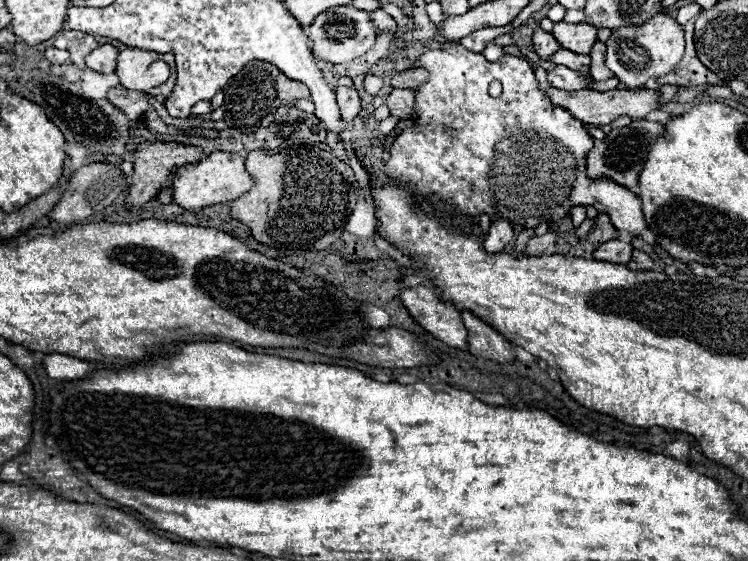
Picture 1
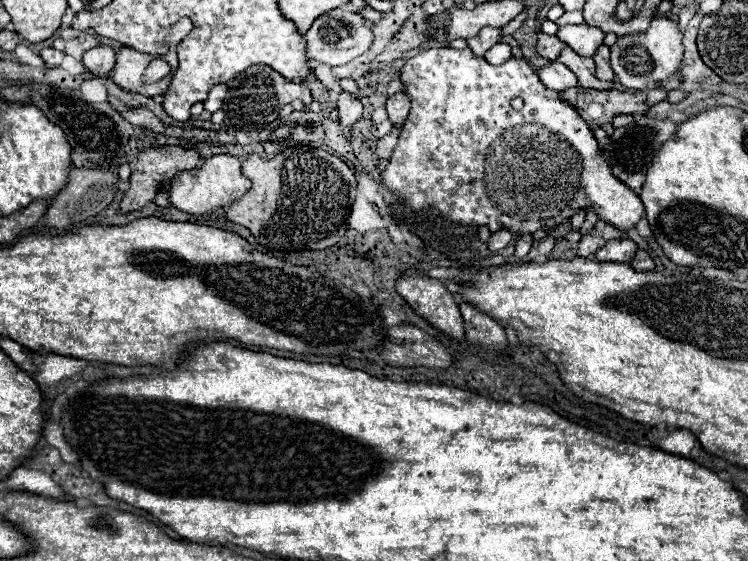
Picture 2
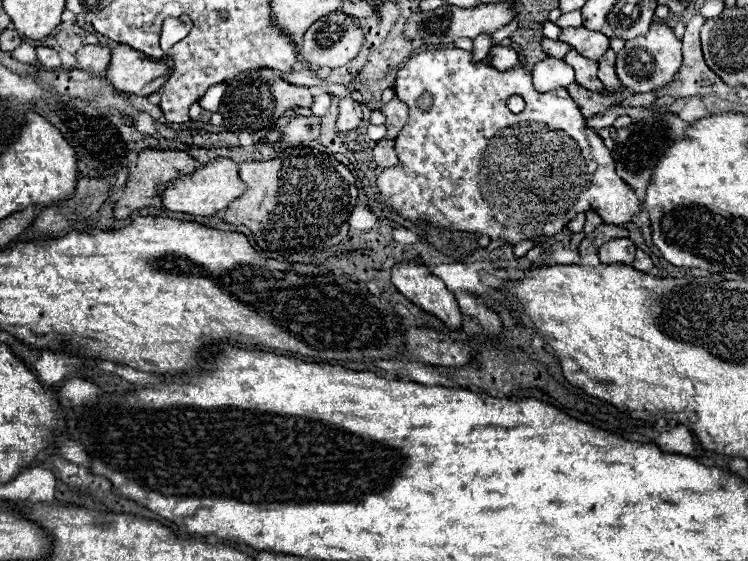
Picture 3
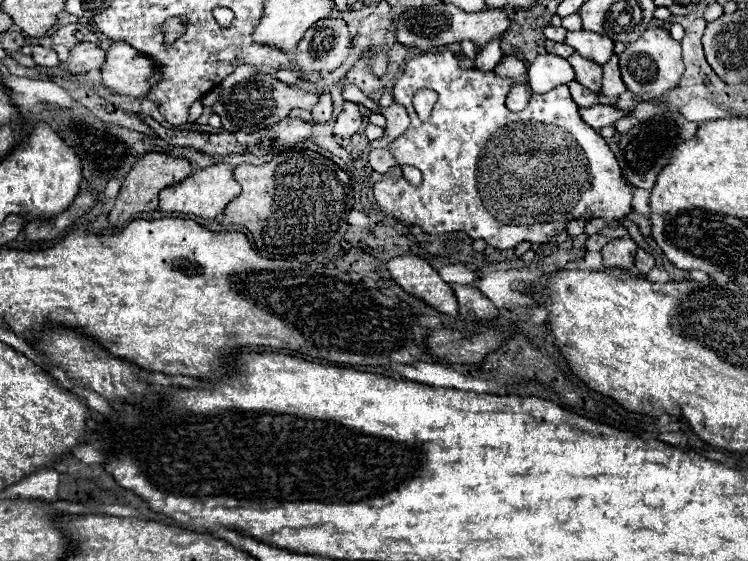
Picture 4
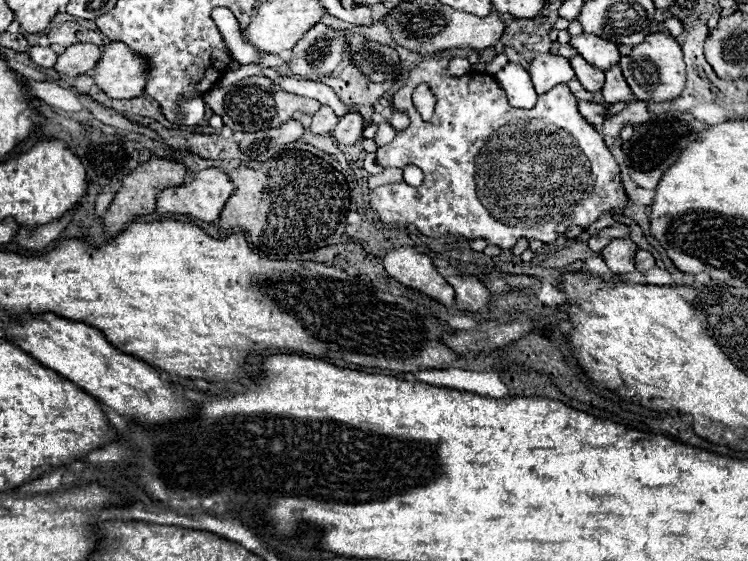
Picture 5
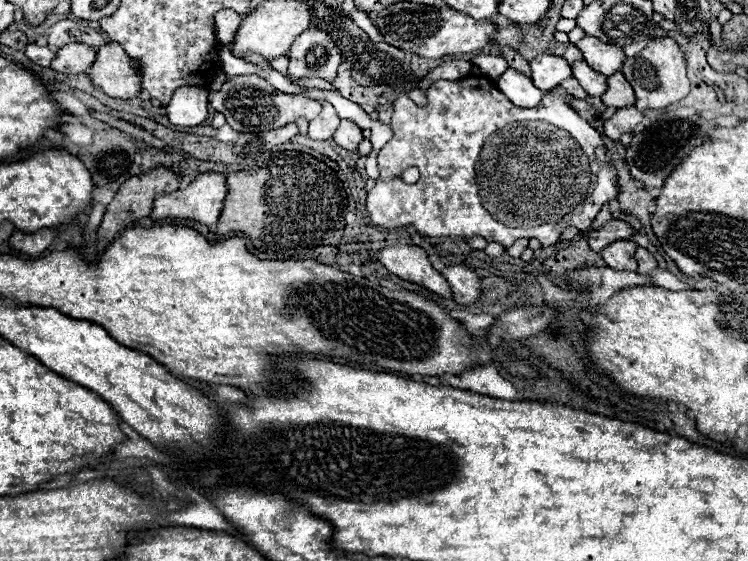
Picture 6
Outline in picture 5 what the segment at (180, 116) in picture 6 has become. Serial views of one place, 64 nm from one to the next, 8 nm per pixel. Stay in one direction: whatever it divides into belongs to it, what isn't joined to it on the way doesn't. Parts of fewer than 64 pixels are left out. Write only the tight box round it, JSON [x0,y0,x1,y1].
[182,96,206,126]

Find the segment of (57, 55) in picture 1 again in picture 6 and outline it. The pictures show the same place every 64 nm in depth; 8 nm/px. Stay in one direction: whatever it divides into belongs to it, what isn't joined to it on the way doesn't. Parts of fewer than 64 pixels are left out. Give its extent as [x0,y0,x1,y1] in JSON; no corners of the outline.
[24,44,56,68]

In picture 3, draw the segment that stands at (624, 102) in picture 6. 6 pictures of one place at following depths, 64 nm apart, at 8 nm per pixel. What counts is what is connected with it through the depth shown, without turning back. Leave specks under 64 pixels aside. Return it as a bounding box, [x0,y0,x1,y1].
[598,50,620,92]

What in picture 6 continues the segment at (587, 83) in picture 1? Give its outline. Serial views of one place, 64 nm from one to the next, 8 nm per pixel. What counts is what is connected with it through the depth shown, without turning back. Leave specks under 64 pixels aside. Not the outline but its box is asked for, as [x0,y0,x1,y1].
[530,54,572,92]

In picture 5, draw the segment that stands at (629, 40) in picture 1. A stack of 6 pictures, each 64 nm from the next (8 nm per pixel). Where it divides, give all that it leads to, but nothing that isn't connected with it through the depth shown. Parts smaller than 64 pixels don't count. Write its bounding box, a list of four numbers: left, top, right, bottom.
[618,32,686,102]

